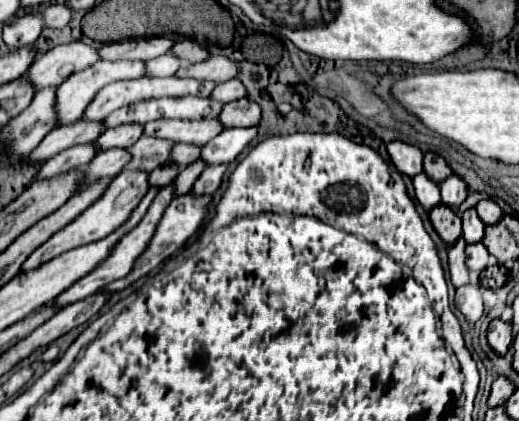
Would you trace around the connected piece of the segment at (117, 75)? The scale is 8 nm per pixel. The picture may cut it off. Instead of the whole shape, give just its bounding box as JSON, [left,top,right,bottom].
[57,61,145,123]

